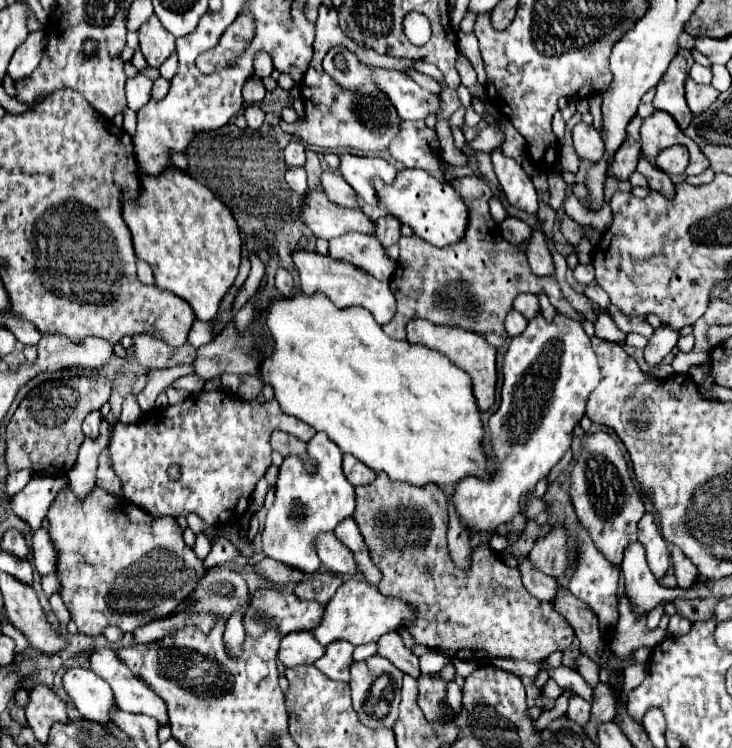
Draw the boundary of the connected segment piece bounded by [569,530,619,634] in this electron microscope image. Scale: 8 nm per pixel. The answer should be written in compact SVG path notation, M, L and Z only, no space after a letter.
M581 530L577 534L579 538L579 564L575 568L575 574L569 582L569 590L583 602L587 602L587 606L591 606L591 610L595 612L595 616L599 618L601 624L601 634L607 632L609 626L615 626L619 622L619 610L617 610L617 586L619 586L619 568L611 562L607 562L607 558L603 558L603 554L593 546L587 530Z

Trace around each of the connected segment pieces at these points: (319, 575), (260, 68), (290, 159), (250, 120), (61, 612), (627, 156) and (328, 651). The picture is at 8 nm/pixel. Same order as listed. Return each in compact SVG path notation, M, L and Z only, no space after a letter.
M315 572L295 586L295 594L301 600L317 600L321 604L327 604L335 590L341 586L341 582L343 580L331 572Z
M257 54L257 58L255 58L255 74L259 78L267 78L267 76L271 76L271 72L273 72L271 58L267 54Z
M291 140L285 148L287 166L303 166L305 164L305 146L299 140Z
M255 104L253 106L247 106L243 114L245 114L245 120L247 120L247 126L249 128L259 128L263 124L263 116L265 114L263 114L263 110L259 106L255 106Z
M53 596L49 602L51 602L51 608L53 608L53 612L55 612L57 620L61 622L61 626L63 626L63 628L67 628L67 624L69 624L69 612L67 612L67 608L65 608L63 600L61 600L59 596Z
M635 114L635 118L627 126L627 136L625 136L621 148L615 152L615 158L613 158L613 174L617 178L621 178L621 180L629 178L629 174L637 166L637 158L641 154L641 142L639 142L641 122L643 122L643 118L639 114Z
M331 642L331 646L325 646L325 654L315 662L315 666L331 680L349 682L351 662L353 646L349 642Z

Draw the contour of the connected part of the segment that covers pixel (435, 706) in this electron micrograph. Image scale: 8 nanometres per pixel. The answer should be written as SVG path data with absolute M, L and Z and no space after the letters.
M421 676L417 702L427 720L439 722L443 718L441 708L439 708L441 700L445 700L445 680L439 680L435 676Z

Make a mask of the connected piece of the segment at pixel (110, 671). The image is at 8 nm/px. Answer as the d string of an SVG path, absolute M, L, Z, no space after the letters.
M97 648L89 654L89 668L101 676L115 694L115 704L121 710L135 712L135 714L149 714L157 718L163 726L169 722L165 702L145 684L119 662L115 648Z

